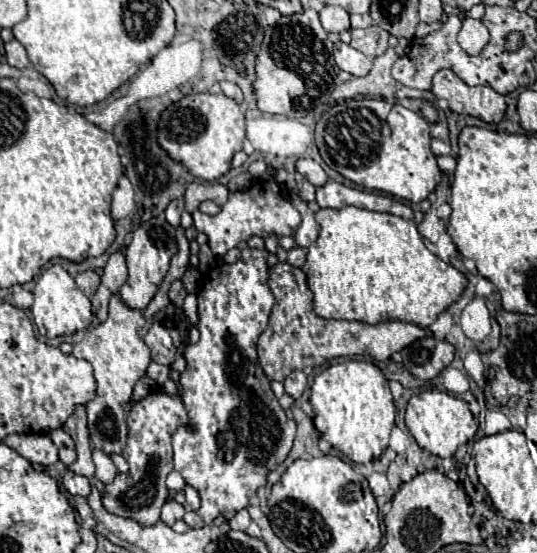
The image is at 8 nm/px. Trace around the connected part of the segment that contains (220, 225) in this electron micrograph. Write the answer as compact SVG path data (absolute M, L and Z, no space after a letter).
M258 180L248 190L232 192L218 216L208 216L208 214L202 214L202 212L194 212L194 228L208 236L208 246L212 248L212 252L216 256L224 256L240 240L248 240L254 234L262 236L262 238L266 238L272 232L278 238L294 236L300 222L302 222L302 216L292 206L290 194L280 184L276 184L272 180Z

